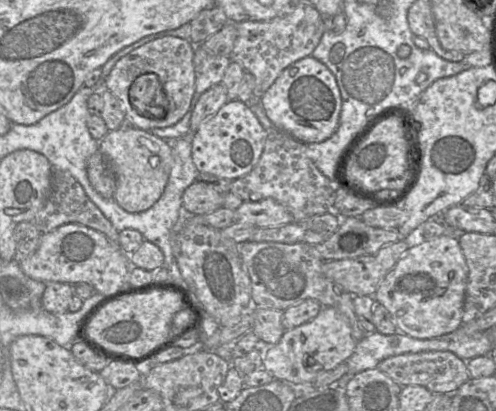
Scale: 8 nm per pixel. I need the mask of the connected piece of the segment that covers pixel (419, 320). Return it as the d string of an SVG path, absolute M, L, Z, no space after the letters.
M446 233L410 247L380 283L374 299L390 313L397 327L415 339L435 339L462 324L468 266L457 236Z

